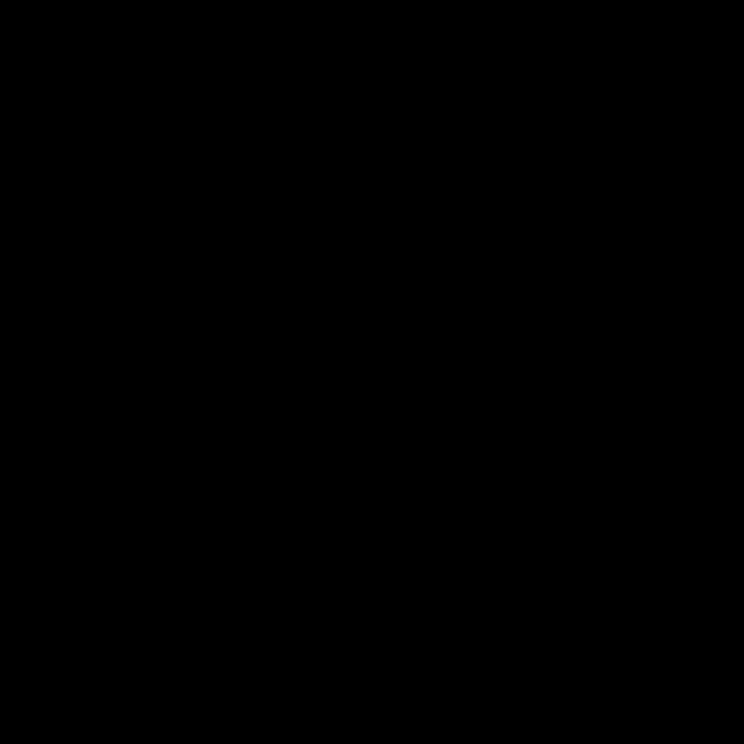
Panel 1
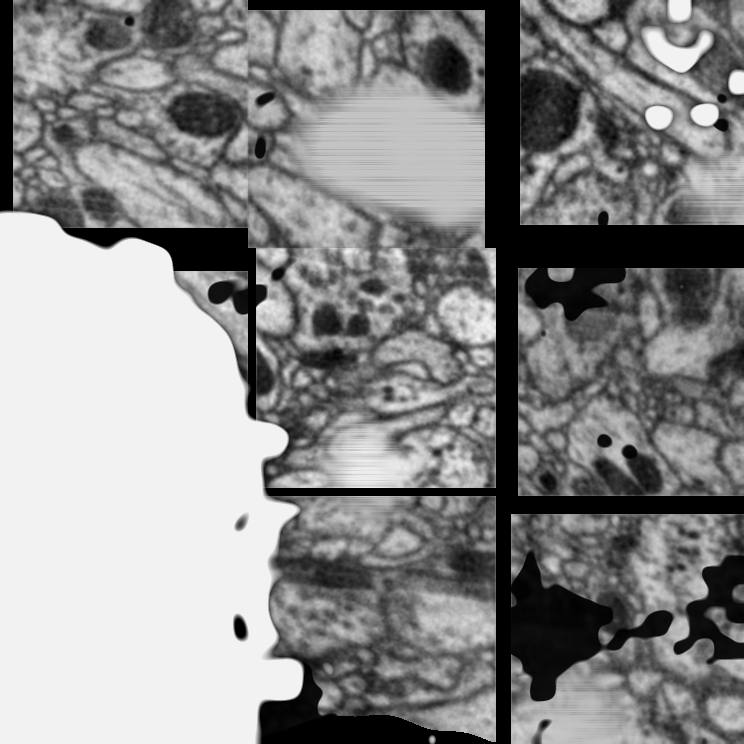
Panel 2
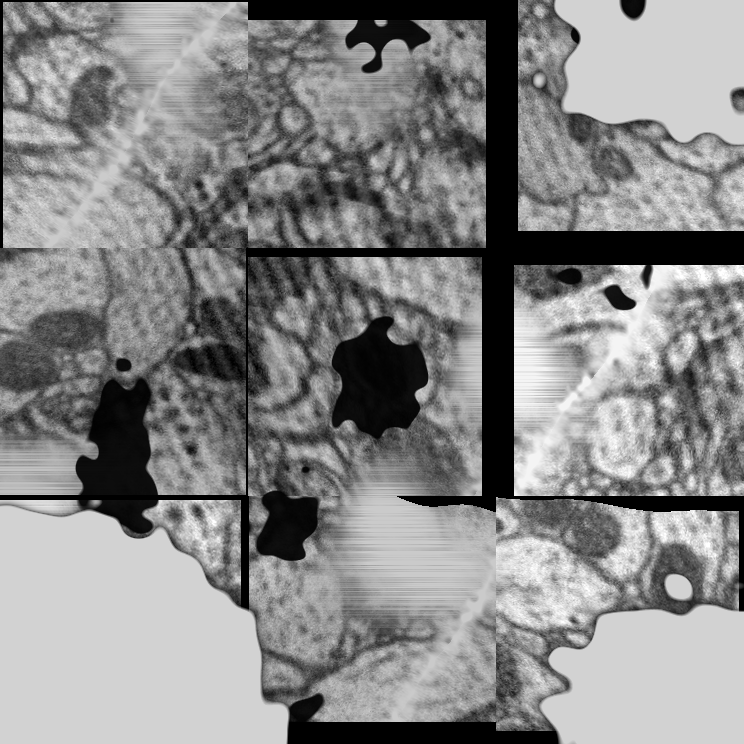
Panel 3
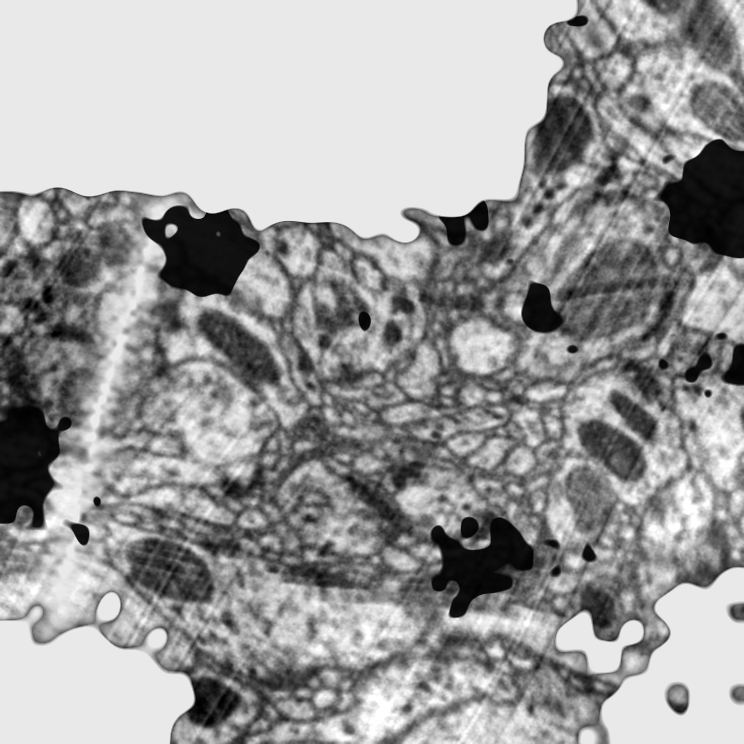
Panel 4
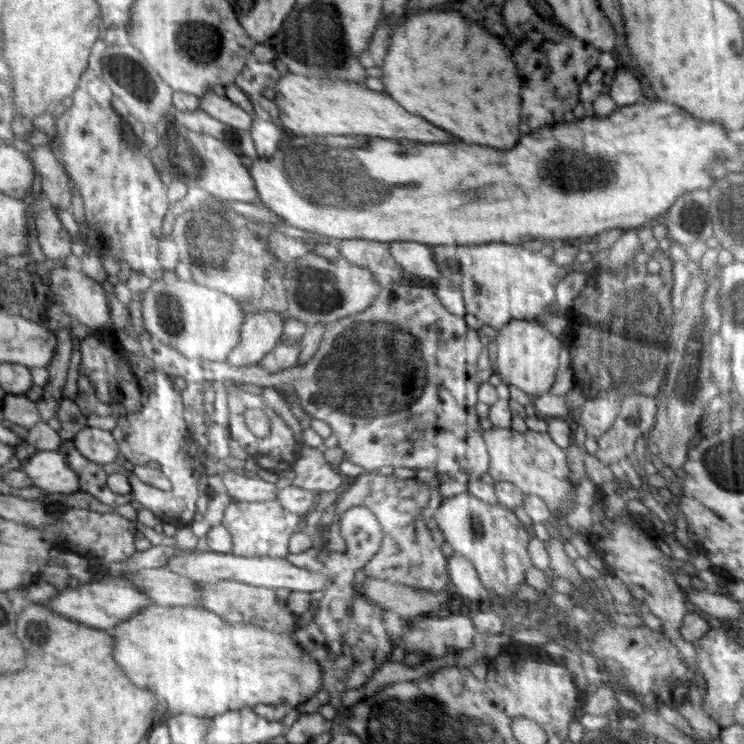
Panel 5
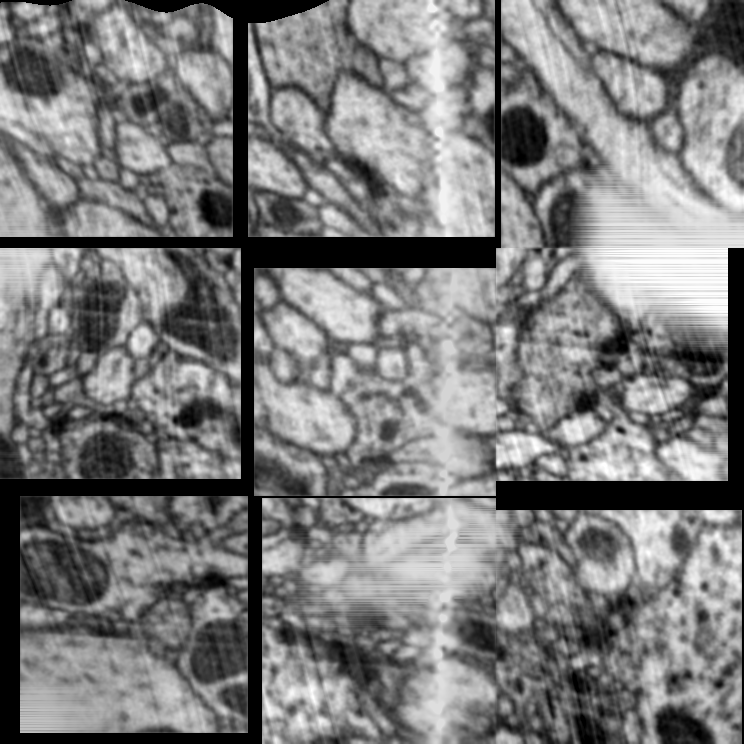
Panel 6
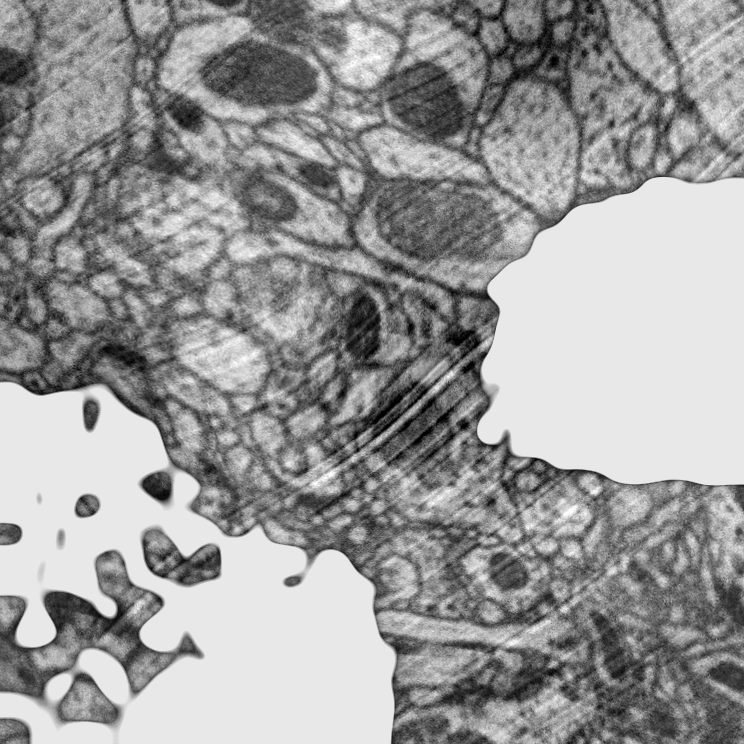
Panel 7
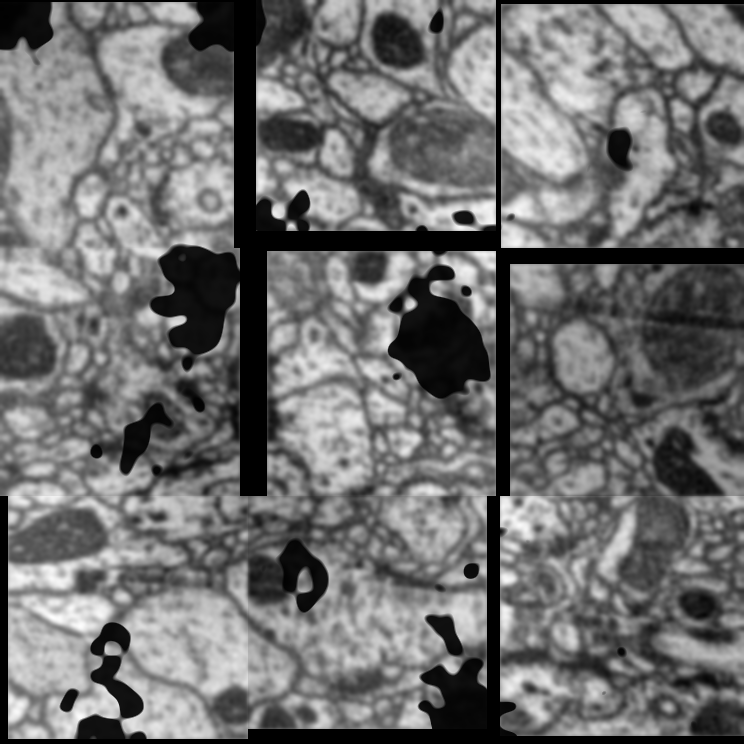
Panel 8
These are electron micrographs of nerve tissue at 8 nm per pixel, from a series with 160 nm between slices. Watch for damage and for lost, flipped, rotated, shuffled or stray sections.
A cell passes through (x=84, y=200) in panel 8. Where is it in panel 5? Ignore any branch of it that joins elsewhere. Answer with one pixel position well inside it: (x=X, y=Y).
(x=6, y=170)

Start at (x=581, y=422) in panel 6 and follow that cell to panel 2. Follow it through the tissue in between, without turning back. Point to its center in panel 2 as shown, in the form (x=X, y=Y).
(x=551, y=416)

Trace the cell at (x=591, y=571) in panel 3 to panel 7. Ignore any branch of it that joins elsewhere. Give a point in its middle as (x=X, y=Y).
(x=226, y=65)

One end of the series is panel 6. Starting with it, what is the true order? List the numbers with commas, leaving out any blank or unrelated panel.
6, 2, 4, 8, 7, 5, 3

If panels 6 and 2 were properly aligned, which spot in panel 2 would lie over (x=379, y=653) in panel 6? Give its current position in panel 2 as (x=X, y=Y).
(x=330, y=573)

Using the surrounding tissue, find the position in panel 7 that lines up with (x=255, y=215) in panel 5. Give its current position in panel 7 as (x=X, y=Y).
(x=335, y=255)

